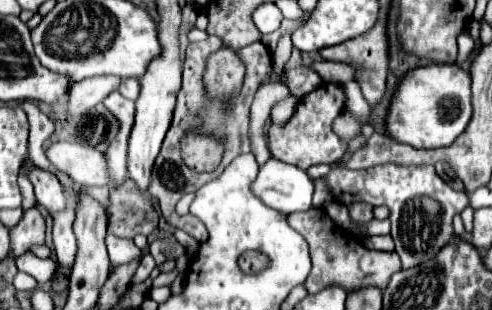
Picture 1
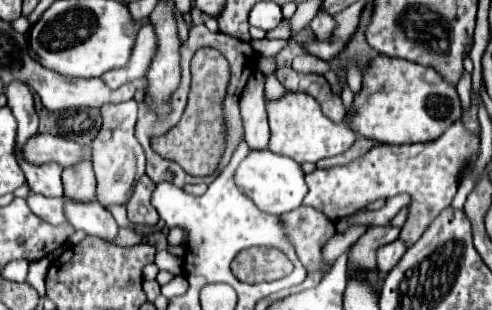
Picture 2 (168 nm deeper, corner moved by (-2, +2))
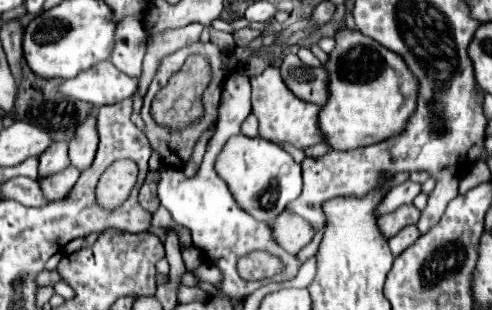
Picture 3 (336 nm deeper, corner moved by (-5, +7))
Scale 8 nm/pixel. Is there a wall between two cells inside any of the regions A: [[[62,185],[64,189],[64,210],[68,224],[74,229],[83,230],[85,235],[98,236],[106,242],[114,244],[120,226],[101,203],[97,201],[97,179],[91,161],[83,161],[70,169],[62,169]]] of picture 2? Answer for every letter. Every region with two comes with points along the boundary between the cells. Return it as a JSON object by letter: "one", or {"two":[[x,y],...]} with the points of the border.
{"A":{"two":[[65,200],[77,201],[80,204],[89,204],[92,201],[97,202]]}}

